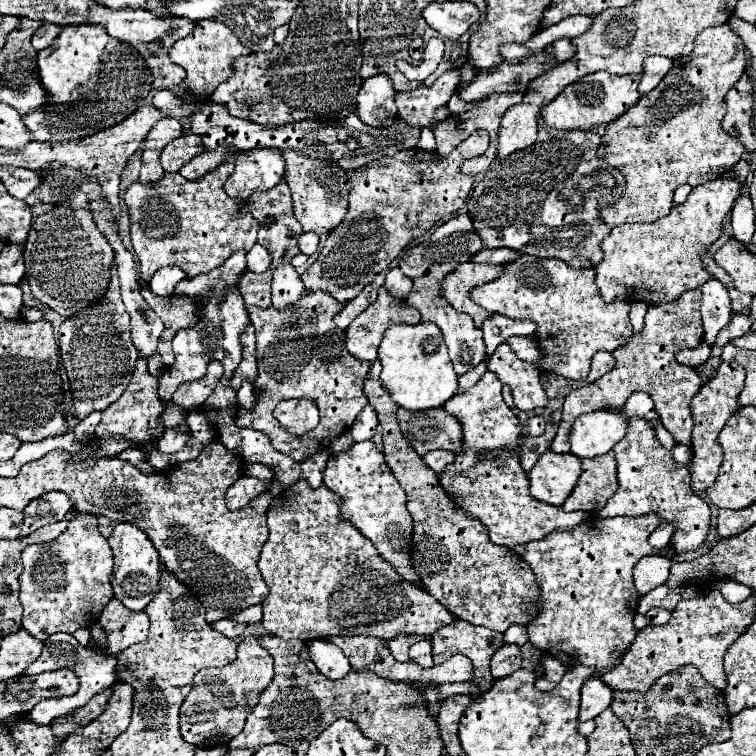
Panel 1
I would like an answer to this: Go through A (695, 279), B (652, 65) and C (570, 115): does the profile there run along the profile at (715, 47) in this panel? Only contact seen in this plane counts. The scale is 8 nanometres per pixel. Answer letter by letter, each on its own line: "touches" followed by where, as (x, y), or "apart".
A: touches (644, 222)
B: touches (661, 80)
C: touches (621, 115)

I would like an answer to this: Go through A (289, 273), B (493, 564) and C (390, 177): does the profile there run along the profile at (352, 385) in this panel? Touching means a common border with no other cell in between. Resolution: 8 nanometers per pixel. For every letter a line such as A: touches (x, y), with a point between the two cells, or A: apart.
A: touches (288, 304)
B: touches (363, 385)
C: touches (326, 292)

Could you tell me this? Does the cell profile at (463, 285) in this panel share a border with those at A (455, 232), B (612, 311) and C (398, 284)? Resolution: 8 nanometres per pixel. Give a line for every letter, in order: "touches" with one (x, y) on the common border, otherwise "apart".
A: touches (452, 304)
B: touches (481, 285)
C: apart

